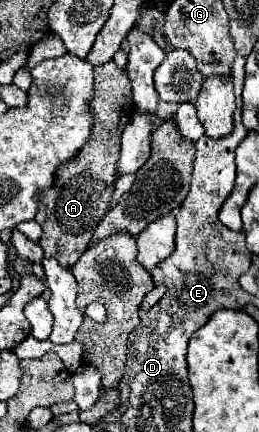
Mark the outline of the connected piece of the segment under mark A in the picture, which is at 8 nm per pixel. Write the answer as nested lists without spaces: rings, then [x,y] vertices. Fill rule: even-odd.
[[[114,60],[94,68],[94,94],[90,102],[94,120],[92,134],[76,158],[58,166],[56,182],[40,194],[36,222],[42,226],[44,234],[38,244],[44,250],[44,258],[56,258],[64,268],[72,268],[84,254],[98,222],[110,208],[108,202],[116,184],[116,162],[120,158],[120,136],[134,112],[128,98],[132,98],[130,78],[116,66]]]

